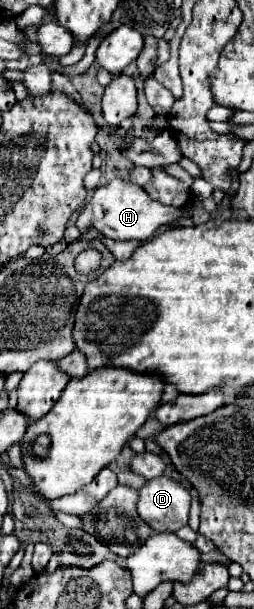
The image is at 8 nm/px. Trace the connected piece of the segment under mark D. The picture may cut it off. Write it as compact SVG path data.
M166 475L150 479L138 495L138 515L152 531L178 531L188 523L190 493L178 481Z

